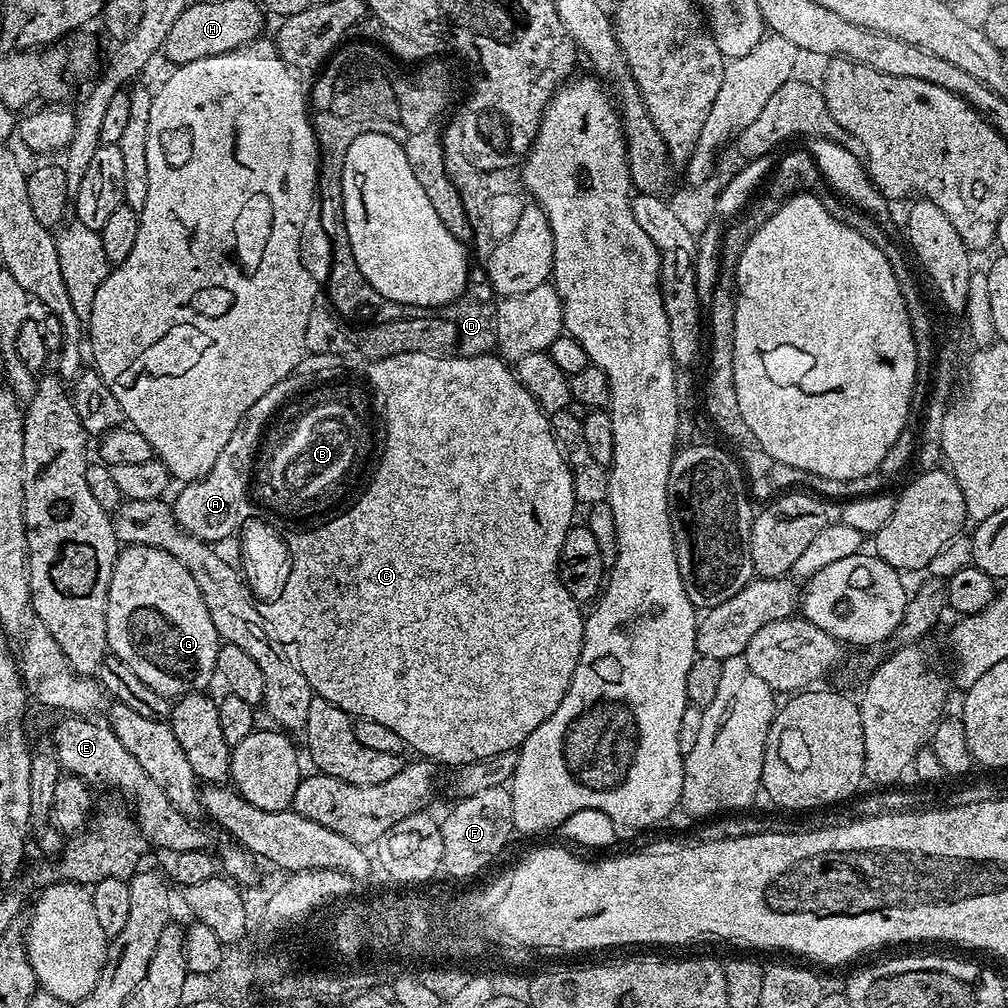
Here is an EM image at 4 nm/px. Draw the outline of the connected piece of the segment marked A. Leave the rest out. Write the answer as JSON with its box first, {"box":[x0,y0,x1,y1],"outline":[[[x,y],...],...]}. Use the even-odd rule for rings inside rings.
{"box":[172,374,302,542],"outline":[[[293,374],[279,385],[277,390],[269,394],[260,401],[249,412],[250,419],[238,422],[236,432],[230,434],[230,442],[222,449],[222,454],[218,454],[214,466],[210,466],[210,474],[206,474],[200,480],[194,480],[183,485],[184,488],[177,494],[176,500],[172,504],[172,512],[176,515],[176,522],[184,531],[191,536],[197,536],[199,540],[207,542],[217,542],[224,540],[228,535],[235,533],[243,525],[246,519],[244,507],[247,506],[248,492],[250,496],[250,485],[253,478],[248,475],[251,468],[248,466],[248,456],[253,455],[256,438],[262,434],[264,427],[268,424],[268,419],[279,410],[284,404],[284,395],[292,392],[302,384],[301,377]]]}

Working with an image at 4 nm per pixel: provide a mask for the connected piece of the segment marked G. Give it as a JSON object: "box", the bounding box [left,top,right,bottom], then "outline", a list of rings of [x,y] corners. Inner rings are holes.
{"box":[106,544,222,698],"outline":[[[130,544],[117,551],[106,594],[106,638],[108,652],[126,662],[150,690],[163,696],[179,698],[191,692],[204,692],[216,676],[216,659],[222,641],[218,630],[214,630],[206,602],[202,602],[202,590],[198,590],[198,582],[194,582],[190,570],[161,548]]]}

